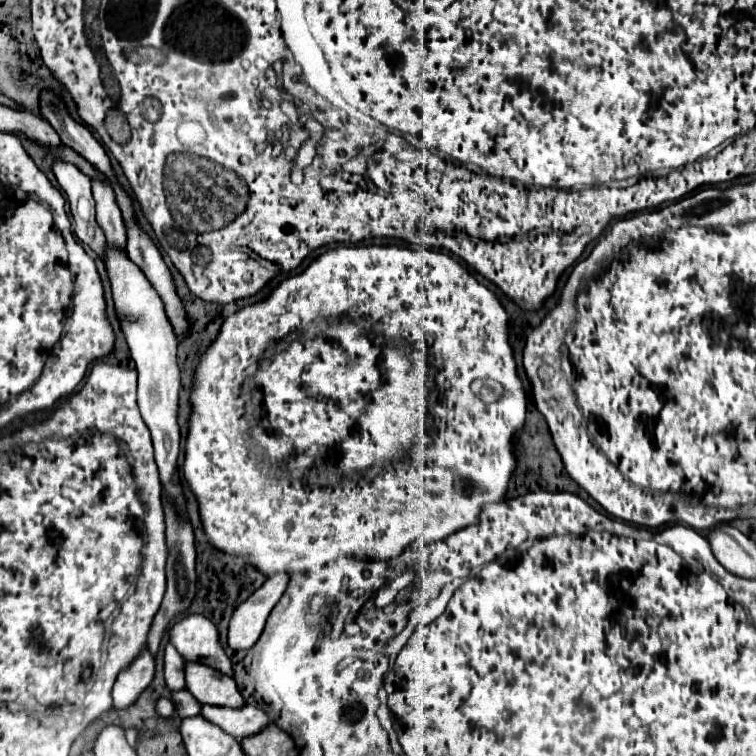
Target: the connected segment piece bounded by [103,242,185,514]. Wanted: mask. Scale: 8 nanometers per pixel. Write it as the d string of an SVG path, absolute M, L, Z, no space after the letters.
M109 242L105 246L105 266L109 272L111 288L113 288L113 300L115 308L119 314L121 328L125 332L131 356L135 360L137 372L139 372L139 392L137 392L137 402L141 416L151 430L153 438L153 448L155 448L155 462L159 466L159 476L161 482L169 494L169 498L175 502L177 510L185 514L185 498L183 498L183 488L181 484L171 482L171 474L177 466L177 456L179 456L179 424L177 424L177 402L179 402L179 366L177 366L177 336L175 330L165 314L163 300L143 278L139 266L133 266L131 258L127 258L127 252L123 248L113 248Z

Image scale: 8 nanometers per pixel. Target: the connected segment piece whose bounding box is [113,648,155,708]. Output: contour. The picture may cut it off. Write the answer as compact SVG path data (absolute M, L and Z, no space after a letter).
M143 648L143 654L139 654L139 658L135 658L135 662L131 662L131 666L127 666L127 670L123 670L123 674L119 674L119 678L115 680L113 686L115 708L131 706L153 680L153 672L155 672L153 656L147 648Z

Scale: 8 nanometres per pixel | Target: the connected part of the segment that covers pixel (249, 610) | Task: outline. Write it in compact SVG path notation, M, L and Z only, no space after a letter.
M275 574L267 578L263 586L257 588L247 598L247 602L241 602L235 608L227 632L227 644L233 650L247 650L257 642L265 626L265 620L273 610L273 606L279 602L281 594L285 592L287 582L289 582L287 574Z

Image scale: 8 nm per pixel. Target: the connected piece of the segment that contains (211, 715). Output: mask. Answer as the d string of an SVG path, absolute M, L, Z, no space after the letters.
M243 704L239 706L239 710L231 710L227 706L201 706L201 716L217 724L237 740L255 734L269 724L267 714L251 704Z

